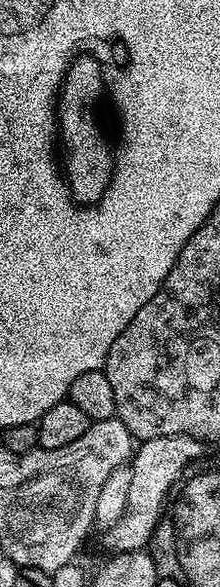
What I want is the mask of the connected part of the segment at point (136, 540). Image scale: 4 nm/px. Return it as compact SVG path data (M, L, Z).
M171 434L163 438L151 438L136 445L135 455L131 461L133 469L130 496L127 498L126 510L114 525L104 533L105 544L110 553L139 552L148 549L149 539L161 520L161 511L166 511L167 501L180 481L184 471L195 460L202 459L202 441L193 436Z

